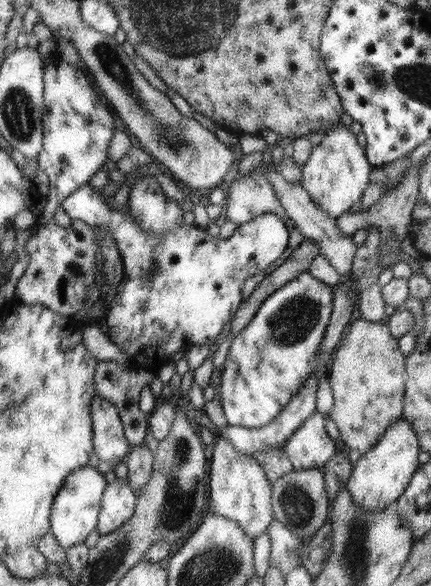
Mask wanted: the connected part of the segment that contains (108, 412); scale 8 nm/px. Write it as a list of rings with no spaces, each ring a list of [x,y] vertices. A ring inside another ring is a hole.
[[[95,399],[91,402],[91,420],[93,421],[94,431],[94,452],[97,454],[99,461],[108,462],[109,466],[114,468],[117,464],[123,462],[125,457],[130,454],[129,443],[126,439],[125,429],[121,416],[115,405],[108,401]]]

